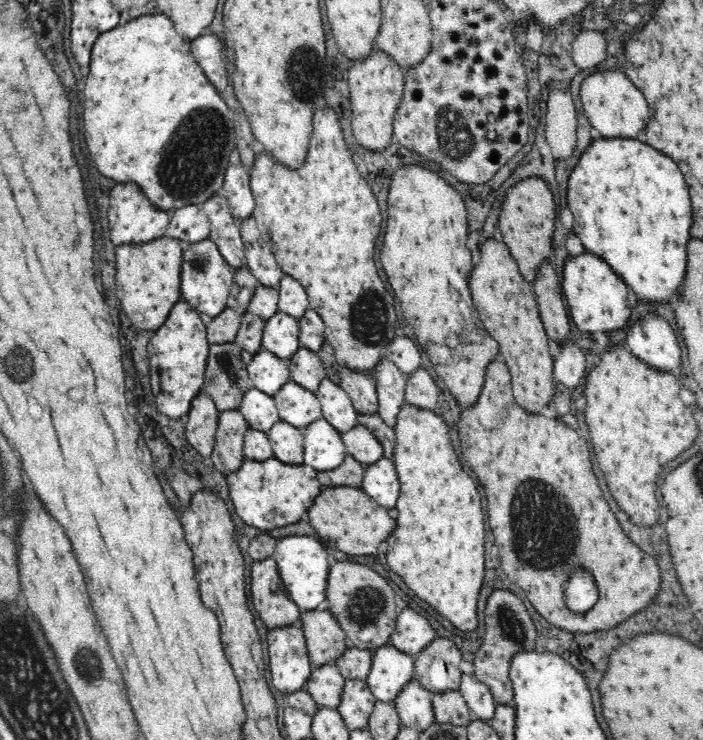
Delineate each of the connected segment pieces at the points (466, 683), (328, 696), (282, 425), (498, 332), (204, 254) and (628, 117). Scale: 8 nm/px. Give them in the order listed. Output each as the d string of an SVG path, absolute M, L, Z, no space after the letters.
M461 674L459 691L474 719L489 722L494 718L496 702L491 690L474 676Z
M336 664L313 666L310 678L306 680L305 689L320 707L337 710L340 704L345 678Z
M281 419L267 432L273 453L284 464L302 464L304 429Z
M498 236L486 239L477 250L480 251L480 262L474 264L470 272L472 300L484 328L498 341L499 359L508 365L517 404L538 414L553 400L556 380L554 360L550 356L548 335L541 321L533 283L526 282L509 248Z
M206 238L202 242L189 242L181 241L183 250L182 266L181 266L181 298L182 300L190 303L190 306L198 311L206 320L218 316L224 308L227 307L227 300L232 288L233 276L237 269L232 268L224 257L220 254L218 247L212 240Z
M609 70L587 76L580 86L580 102L590 124L604 139L642 138L642 132L650 118L648 102L644 100L642 92L620 70L614 74Z

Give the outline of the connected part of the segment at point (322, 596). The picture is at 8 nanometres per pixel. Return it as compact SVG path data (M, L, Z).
M292 534L276 543L272 557L278 565L279 575L292 602L296 603L302 611L321 609L326 601L326 580L328 580L328 570L330 570L328 552L324 550L322 542L318 542L310 534L308 536Z

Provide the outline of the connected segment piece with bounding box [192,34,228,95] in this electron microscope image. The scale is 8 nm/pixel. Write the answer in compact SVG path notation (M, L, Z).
M214 34L200 36L192 42L192 56L202 66L208 80L223 95L226 84L228 84L228 80L226 80L228 74L226 74L226 68L224 68L224 46L222 46L222 42Z

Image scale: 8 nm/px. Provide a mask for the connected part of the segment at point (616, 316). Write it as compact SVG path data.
M588 251L579 256L573 256L563 266L561 288L566 296L569 316L576 327L588 333L589 336L594 332L606 334L629 325L632 307L628 303L626 285L604 259Z

